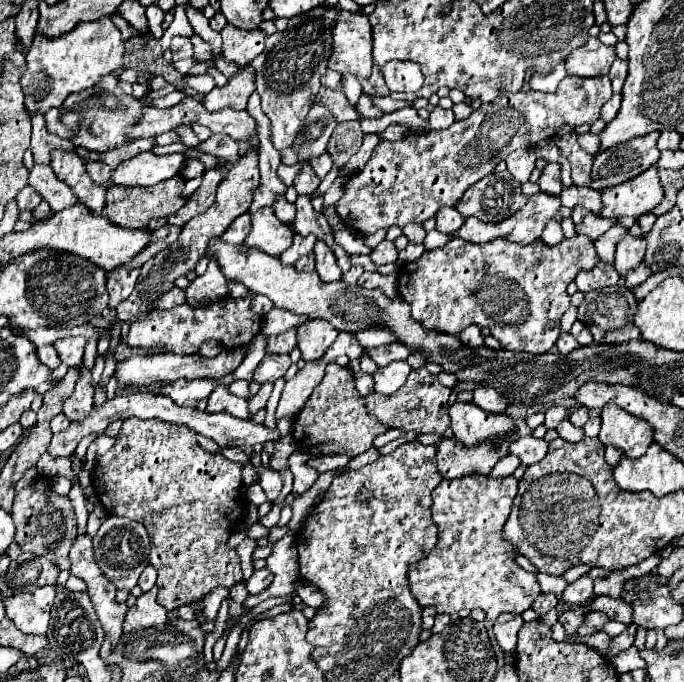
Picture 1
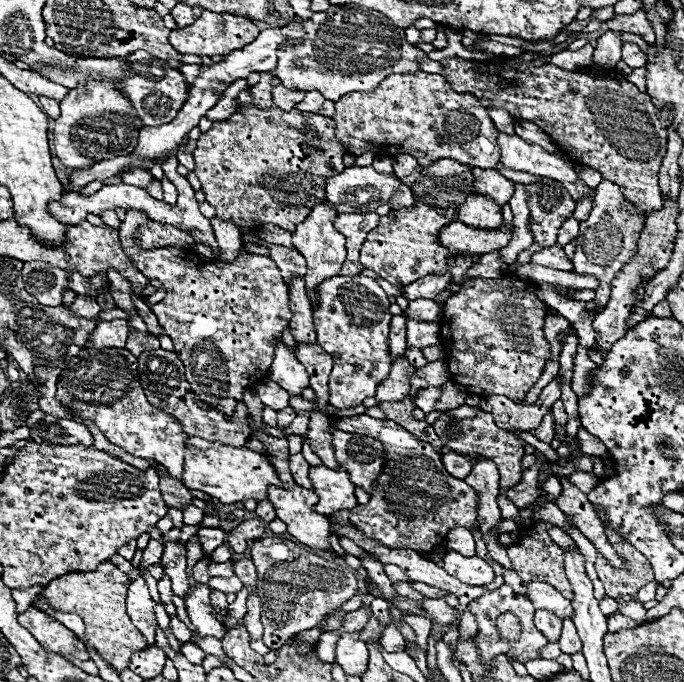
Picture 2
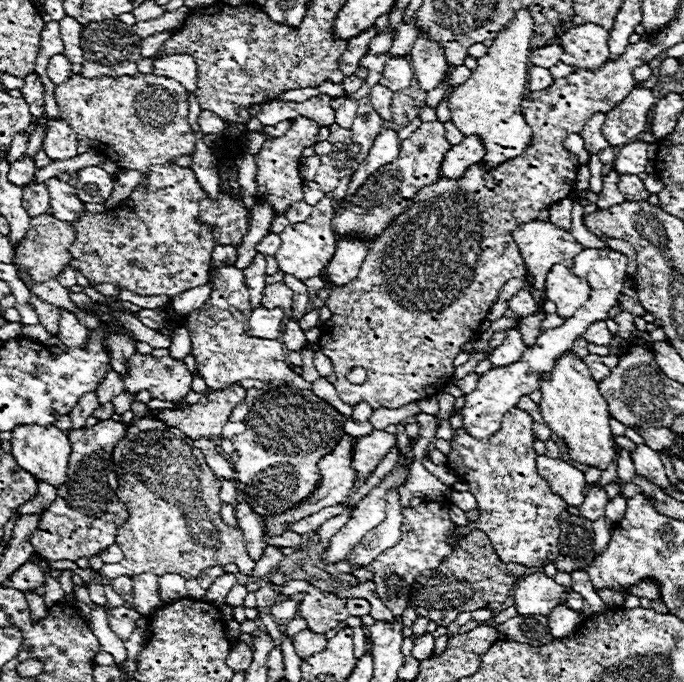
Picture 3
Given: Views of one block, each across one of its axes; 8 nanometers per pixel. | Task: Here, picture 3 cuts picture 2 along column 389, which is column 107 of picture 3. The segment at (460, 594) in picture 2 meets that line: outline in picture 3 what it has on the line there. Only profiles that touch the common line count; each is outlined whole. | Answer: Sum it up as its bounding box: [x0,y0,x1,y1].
[100,544,124,564]

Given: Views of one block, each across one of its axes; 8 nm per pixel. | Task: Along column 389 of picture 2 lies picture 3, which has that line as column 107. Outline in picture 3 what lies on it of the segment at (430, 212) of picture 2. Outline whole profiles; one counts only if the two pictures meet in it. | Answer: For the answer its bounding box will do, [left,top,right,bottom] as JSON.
[70,166,212,296]

